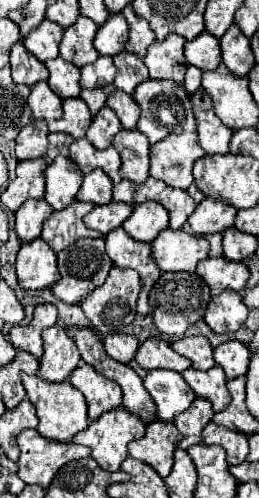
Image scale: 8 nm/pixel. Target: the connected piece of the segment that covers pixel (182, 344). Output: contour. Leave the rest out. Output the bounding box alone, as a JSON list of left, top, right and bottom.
[172,336,216,370]

